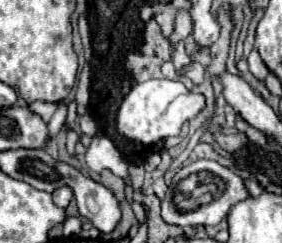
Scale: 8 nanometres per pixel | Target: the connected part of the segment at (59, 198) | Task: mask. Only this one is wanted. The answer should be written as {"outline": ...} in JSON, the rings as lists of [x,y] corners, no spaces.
{"outline":[[[63,185],[63,187],[55,189],[55,193],[53,193],[53,203],[55,203],[57,207],[67,207],[69,201],[71,201],[71,197],[73,197],[71,189],[67,189],[67,185]]]}

